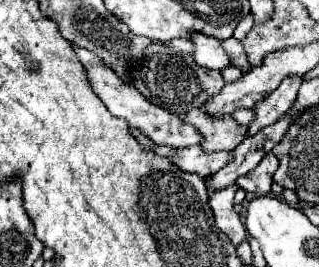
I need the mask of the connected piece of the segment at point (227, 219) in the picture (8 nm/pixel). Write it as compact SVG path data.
M228 186L222 190L214 190L210 194L210 206L214 210L214 218L216 218L216 226L234 242L234 246L238 246L240 242L246 240L246 230L244 224L238 216L238 212L234 210L234 194L236 194L238 186Z

